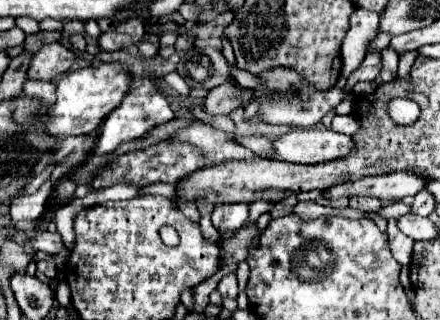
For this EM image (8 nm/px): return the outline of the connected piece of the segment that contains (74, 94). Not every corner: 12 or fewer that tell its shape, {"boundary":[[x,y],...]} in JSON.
{"boundary":[[95,64],[57,80],[53,138],[89,134],[129,90],[129,70]]}

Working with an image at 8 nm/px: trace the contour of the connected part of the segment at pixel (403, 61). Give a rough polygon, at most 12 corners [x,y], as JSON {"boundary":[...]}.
{"boundary":[[417,52],[399,58],[399,76],[409,78]]}

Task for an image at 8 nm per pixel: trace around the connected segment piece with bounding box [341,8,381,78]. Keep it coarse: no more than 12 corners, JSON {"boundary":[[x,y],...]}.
{"boundary":[[357,8],[343,40],[343,76],[363,62],[381,16]]}

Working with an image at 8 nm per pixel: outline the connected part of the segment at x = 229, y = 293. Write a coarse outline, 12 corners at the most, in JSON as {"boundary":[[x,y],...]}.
{"boundary":[[235,274],[225,276],[217,290],[223,298],[237,298]]}

